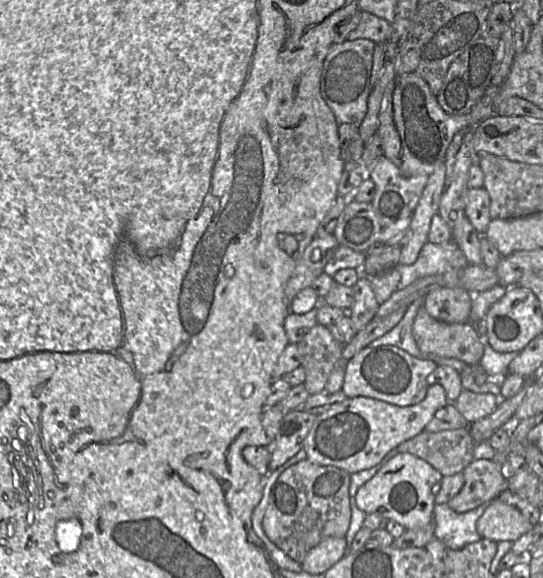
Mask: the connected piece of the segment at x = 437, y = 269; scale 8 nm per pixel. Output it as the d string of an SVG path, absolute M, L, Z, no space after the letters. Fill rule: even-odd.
M453 240L442 244L426 242L415 263L396 266L401 274L397 290L405 289L420 278L458 271L468 264L463 252Z

